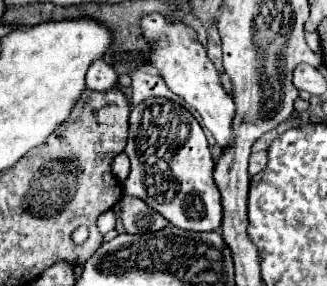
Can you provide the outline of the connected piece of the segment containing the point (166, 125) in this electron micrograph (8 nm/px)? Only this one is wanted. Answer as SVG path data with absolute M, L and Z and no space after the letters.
M148 98L132 108L130 134L124 148L132 170L124 192L160 212L170 224L192 232L214 232L222 226L222 198L214 184L214 160L198 120L178 102Z

